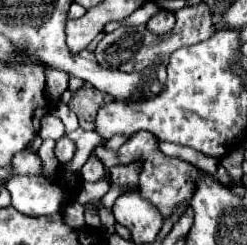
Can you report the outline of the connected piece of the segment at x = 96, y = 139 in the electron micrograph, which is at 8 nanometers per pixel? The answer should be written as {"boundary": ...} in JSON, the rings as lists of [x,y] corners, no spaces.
{"boundary":[[[75,130],[75,132],[69,132],[67,134],[73,142],[77,142],[77,152],[75,152],[75,158],[67,164],[69,168],[81,168],[85,162],[87,162],[87,158],[89,158],[89,154],[91,154],[91,150],[97,146],[97,144],[101,144],[101,136],[97,136],[97,132],[85,132],[85,130]]]}

